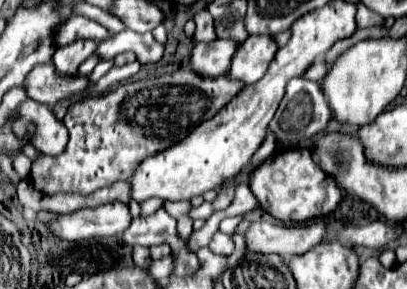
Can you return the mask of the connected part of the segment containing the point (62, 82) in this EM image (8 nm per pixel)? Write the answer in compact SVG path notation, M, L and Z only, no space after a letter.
M44 64L44 66L36 66L26 76L24 86L26 86L28 98L46 106L54 106L60 100L84 94L84 90L90 86L90 80L88 76L82 76L82 74L58 76L52 64Z

